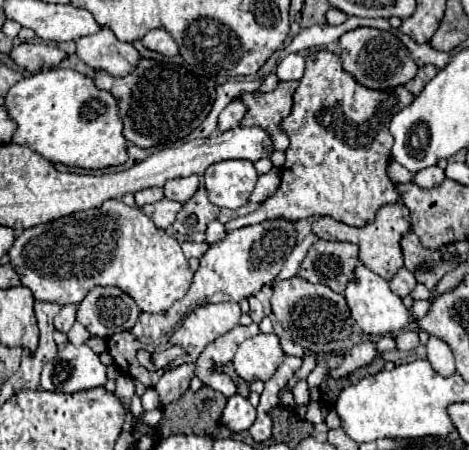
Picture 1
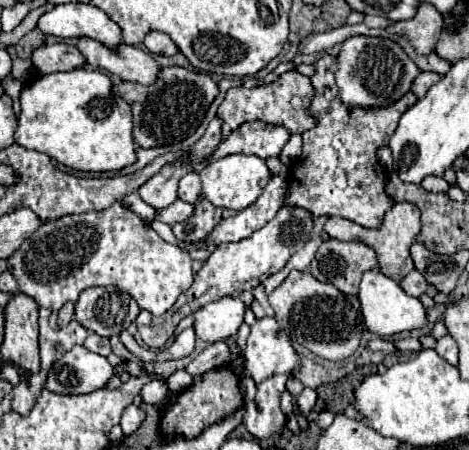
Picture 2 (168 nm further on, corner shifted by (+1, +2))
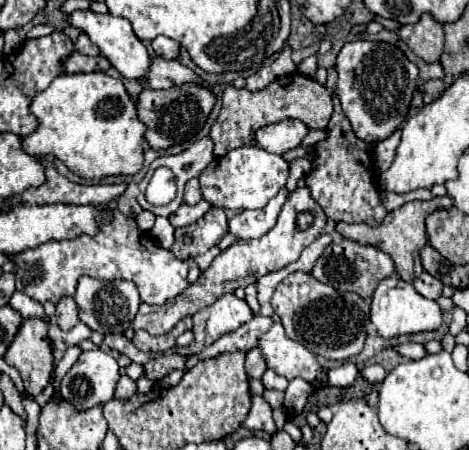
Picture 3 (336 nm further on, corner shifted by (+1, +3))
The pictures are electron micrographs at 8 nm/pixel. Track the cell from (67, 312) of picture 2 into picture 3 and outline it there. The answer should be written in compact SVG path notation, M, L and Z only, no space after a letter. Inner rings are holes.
M65 297L57 301L57 325L63 331L69 331L71 327L75 327L79 323L79 315L77 315L77 305L73 301L73 297Z

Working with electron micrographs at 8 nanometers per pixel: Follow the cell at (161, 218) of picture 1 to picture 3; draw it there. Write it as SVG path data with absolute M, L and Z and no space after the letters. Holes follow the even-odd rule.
M205 199L199 201L197 205L187 205L187 203L183 203L173 215L169 215L169 221L171 221L173 227L185 227L185 225L191 225L191 223L195 223L197 219L201 219L209 209L211 209L211 205L209 205Z

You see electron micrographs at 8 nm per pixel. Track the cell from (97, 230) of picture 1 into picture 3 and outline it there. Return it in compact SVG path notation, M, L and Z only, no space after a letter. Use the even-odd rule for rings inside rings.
M111 201L107 207L113 209L115 219L109 225L101 223L101 231L97 235L81 235L69 241L49 241L35 249L27 249L15 255L13 261L17 265L17 291L29 295L39 303L57 303L61 297L75 293L77 279L81 275L89 275L97 279L133 281L141 293L141 301L149 305L163 305L167 299L173 299L183 293L189 285L187 261L177 259L171 251L159 247L149 233L139 231L135 219L125 217L117 211L115 201Z

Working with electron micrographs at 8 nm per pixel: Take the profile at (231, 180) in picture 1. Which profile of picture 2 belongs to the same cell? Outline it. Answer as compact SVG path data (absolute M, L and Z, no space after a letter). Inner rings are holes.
M231 154L225 156L221 160L209 162L201 172L201 182L203 182L203 196L219 206L219 208L233 208L233 210L243 210L247 206L251 206L257 196L261 194L261 190L265 188L265 184L271 178L271 172L265 164L263 158L259 156L245 156L245 154Z

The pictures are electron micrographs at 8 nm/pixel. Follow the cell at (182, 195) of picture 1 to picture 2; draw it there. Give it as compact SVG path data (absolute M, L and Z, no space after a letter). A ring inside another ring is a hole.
M189 172L179 180L179 198L195 204L201 198L201 180L197 172Z

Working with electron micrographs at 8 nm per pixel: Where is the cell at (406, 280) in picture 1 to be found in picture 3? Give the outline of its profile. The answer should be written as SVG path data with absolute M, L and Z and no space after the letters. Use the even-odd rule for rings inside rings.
M425 271L421 277L417 277L417 279L413 281L413 285L415 285L415 289L417 289L423 297L427 297L427 299L439 299L439 297L441 297L441 291L443 291L443 283L441 283L437 277L429 275L427 271Z

